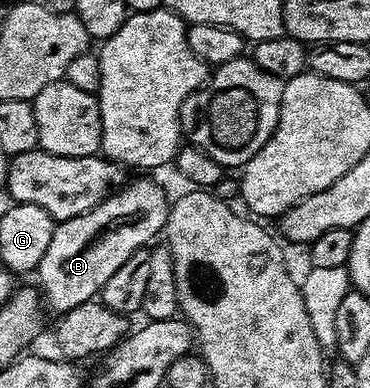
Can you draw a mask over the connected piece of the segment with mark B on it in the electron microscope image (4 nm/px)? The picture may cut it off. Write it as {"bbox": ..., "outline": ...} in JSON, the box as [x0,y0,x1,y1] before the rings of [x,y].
{"bbox":[35,178,170,314],"outline":[[[153,178],[132,180],[116,192],[110,192],[91,211],[60,221],[54,227],[47,254],[43,254],[35,269],[35,277],[44,303],[48,307],[50,304],[57,314],[70,312],[75,306],[94,299],[107,278],[111,278],[131,254],[152,245],[152,240],[164,233],[170,197]]]}

